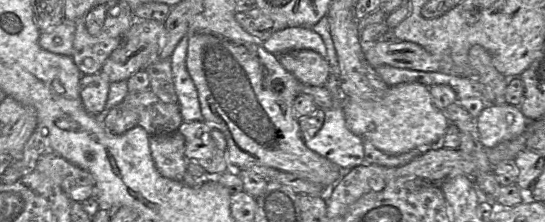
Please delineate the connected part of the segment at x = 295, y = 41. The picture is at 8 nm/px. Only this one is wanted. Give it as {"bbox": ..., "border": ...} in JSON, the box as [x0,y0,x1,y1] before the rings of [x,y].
{"bbox":[263,26,326,58],"border":[[[291,26],[274,32],[263,41],[264,48],[275,55],[285,52],[311,49],[326,58],[326,45],[321,36],[311,27]]]}

